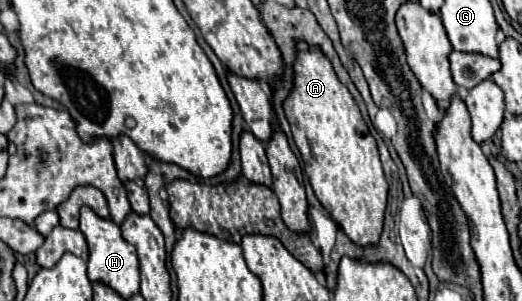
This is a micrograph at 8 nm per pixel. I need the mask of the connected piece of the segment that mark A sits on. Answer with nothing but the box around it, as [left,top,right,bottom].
[282,40,388,246]

